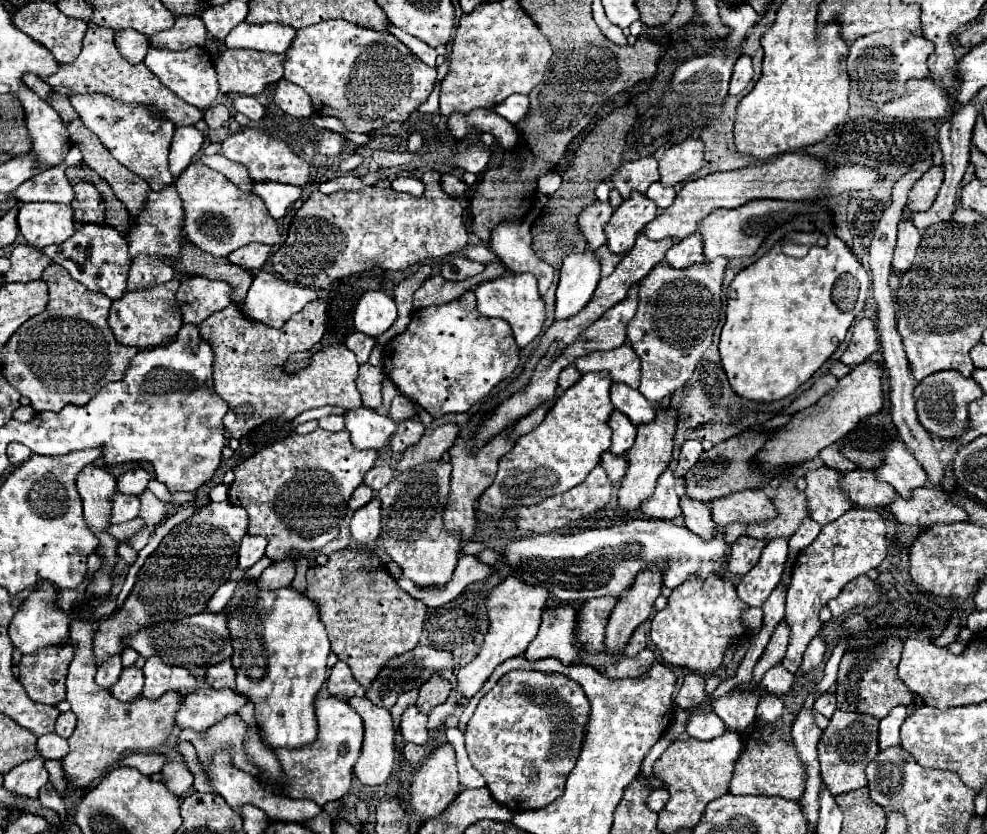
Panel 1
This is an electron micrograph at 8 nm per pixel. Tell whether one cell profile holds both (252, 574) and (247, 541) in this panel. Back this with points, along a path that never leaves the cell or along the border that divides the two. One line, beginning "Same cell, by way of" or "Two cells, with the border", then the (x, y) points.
Two cells, with the border (242, 572), (245, 572), (248, 568), (251, 568), (252, 566), (254, 566), (254, 564), (257, 564), (265, 555)

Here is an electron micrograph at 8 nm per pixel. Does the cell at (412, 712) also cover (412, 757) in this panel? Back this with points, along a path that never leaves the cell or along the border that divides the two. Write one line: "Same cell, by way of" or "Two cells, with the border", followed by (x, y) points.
Two cells, with the border (405, 743), (417, 744), (420, 746), (428, 746)

